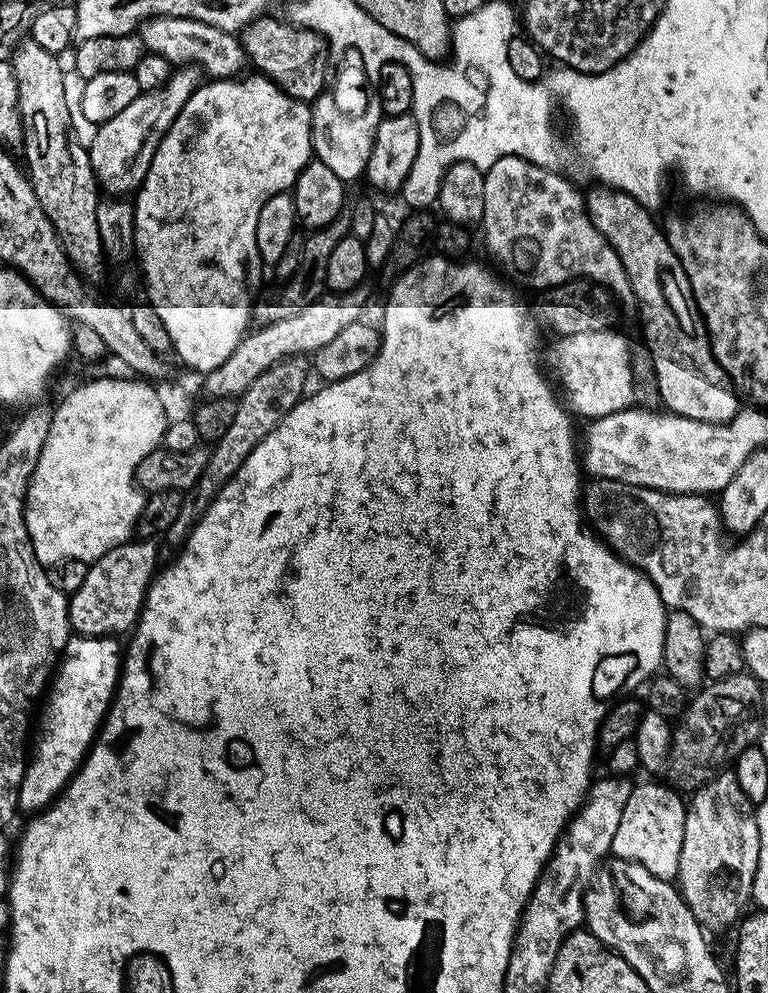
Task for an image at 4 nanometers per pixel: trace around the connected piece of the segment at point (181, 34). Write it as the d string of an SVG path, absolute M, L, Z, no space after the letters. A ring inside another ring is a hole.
M153 16L140 25L138 34L147 51L162 54L162 58L169 60L173 66L195 66L208 78L235 77L239 73L236 71L246 64L239 35L218 30L218 26L206 26L206 22L173 16Z

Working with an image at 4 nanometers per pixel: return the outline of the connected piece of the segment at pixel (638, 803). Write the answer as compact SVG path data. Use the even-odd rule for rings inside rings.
M637 783L633 787L626 810L622 810L622 822L614 834L611 855L618 860L638 862L638 866L646 866L654 878L672 882L680 874L678 858L682 854L686 826L686 800L675 787L665 784Z

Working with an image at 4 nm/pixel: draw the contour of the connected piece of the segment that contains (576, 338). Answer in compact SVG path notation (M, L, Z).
M620 330L570 334L553 341L546 348L546 368L562 393L563 403L577 417L585 416L589 422L633 407L636 376L632 373L632 348Z

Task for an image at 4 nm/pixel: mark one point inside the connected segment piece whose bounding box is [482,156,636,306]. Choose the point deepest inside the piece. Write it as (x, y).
(536, 225)

